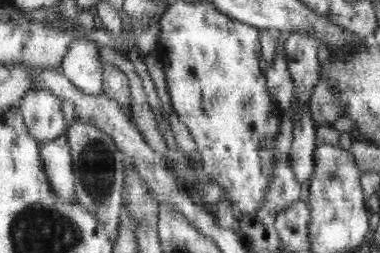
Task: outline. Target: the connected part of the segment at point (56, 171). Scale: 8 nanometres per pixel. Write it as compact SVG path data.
M66 133L41 144L44 171L46 176L48 176L48 182L50 182L52 190L62 200L76 202L73 161L70 154L70 144L68 144Z

